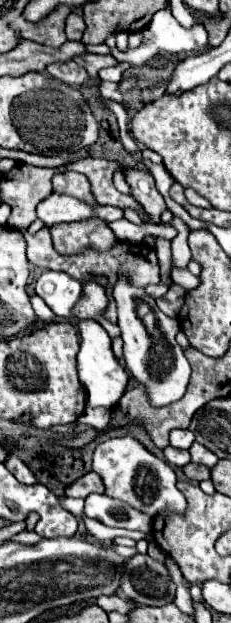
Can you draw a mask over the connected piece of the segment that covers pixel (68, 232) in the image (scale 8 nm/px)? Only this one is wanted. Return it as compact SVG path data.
M82 220L70 224L56 224L50 228L54 248L60 254L76 254L84 246L108 250L116 242L114 232L100 220Z

